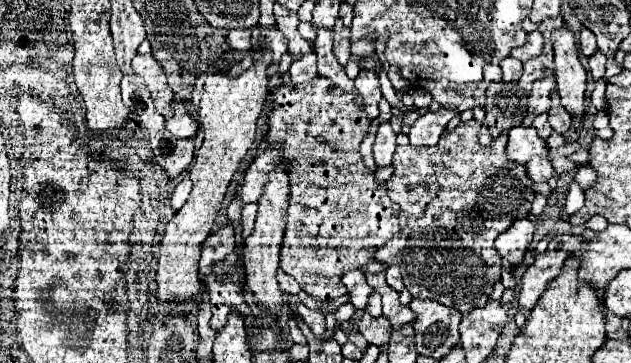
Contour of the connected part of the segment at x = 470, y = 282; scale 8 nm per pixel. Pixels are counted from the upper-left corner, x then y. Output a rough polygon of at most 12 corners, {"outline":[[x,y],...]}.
{"outline":[[480,122],[398,146],[408,222],[374,260],[466,314],[500,282],[498,234],[534,202]]}

